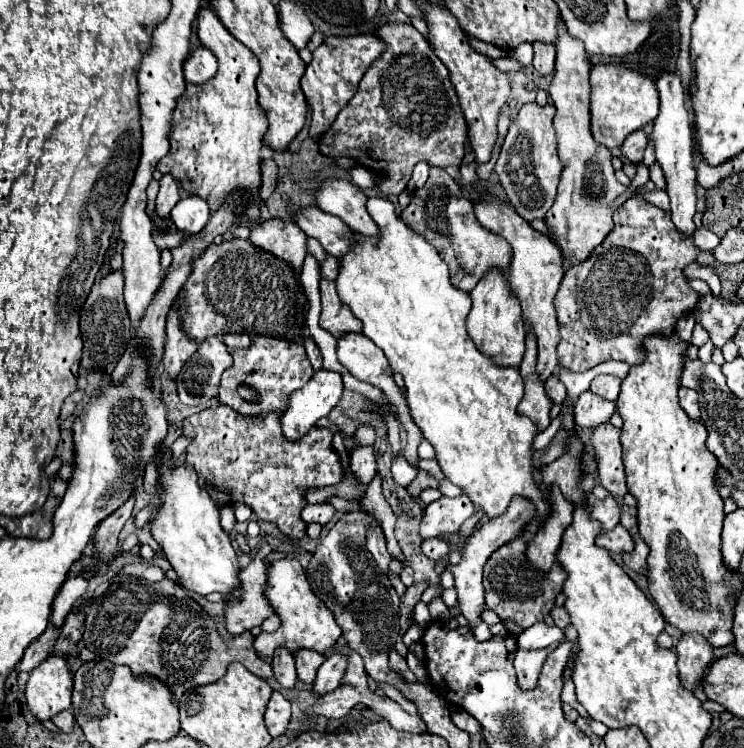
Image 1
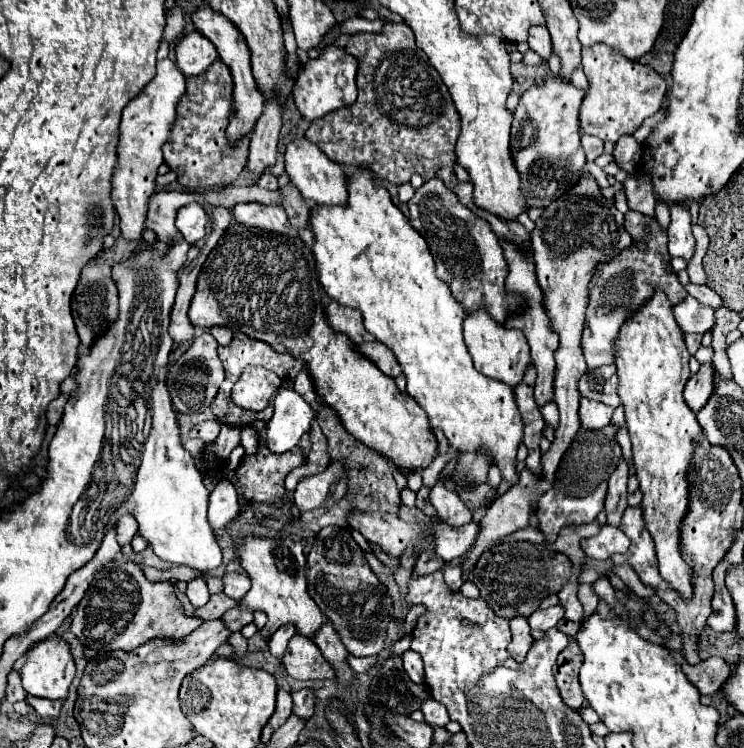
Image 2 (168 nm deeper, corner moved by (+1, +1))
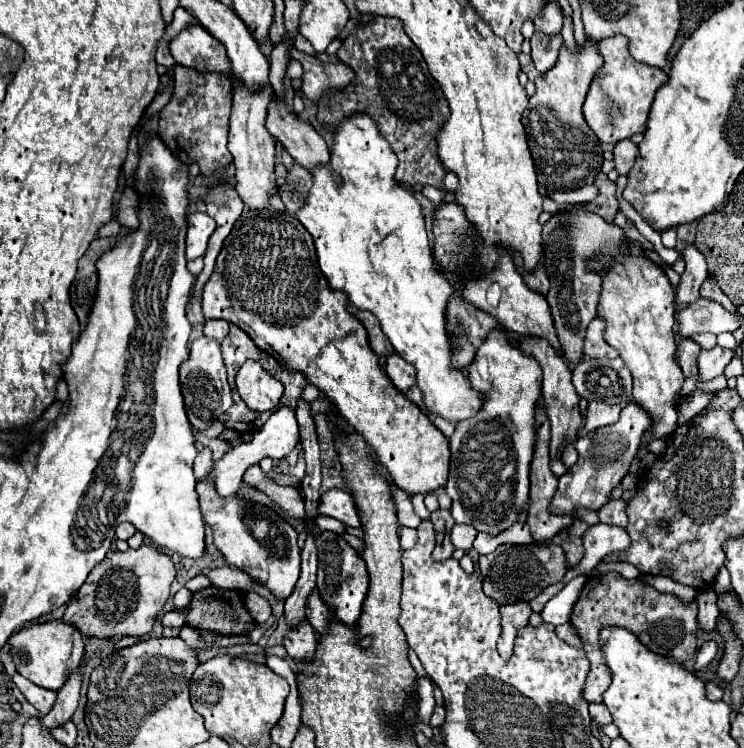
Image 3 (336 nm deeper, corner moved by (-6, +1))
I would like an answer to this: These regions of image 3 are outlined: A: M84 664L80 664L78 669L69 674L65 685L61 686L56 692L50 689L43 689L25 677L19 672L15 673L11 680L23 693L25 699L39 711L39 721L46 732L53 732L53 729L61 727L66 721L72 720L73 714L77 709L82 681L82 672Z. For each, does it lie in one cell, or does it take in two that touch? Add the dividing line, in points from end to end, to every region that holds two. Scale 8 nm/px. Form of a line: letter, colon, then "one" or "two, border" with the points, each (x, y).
A: two, border (56, 692), (56, 701), (47, 712), (40, 716)

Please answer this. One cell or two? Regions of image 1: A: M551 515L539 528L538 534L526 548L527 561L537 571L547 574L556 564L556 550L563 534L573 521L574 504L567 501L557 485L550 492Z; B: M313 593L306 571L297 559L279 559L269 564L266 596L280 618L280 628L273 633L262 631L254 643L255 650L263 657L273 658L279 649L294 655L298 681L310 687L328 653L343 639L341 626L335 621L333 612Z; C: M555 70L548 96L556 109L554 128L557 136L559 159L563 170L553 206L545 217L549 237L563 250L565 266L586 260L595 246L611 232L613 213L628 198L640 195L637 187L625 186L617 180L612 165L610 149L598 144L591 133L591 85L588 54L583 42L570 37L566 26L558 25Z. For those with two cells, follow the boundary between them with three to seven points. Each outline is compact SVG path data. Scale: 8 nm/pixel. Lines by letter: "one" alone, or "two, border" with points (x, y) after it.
A: one
B: two, border (294, 655), (300, 649), (307, 648), (326, 656)
C: one

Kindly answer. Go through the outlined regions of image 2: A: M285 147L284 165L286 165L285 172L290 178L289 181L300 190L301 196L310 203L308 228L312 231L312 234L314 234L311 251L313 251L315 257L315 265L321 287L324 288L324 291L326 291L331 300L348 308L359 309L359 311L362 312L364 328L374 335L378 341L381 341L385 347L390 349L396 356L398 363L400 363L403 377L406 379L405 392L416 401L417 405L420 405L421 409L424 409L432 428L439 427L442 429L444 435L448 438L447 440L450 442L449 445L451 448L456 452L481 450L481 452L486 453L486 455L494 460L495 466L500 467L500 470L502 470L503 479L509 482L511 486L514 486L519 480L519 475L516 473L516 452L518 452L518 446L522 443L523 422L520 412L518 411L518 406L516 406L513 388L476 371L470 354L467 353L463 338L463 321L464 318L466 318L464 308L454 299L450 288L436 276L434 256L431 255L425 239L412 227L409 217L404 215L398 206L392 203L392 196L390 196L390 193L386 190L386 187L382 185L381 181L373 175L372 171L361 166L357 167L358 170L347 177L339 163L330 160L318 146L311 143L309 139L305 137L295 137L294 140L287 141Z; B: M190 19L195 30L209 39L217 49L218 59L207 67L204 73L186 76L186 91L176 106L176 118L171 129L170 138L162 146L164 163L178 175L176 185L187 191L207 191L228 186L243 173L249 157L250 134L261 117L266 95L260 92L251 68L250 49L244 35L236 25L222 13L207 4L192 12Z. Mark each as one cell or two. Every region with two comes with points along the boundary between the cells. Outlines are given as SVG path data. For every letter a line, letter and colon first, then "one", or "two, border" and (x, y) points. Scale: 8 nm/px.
A: two, border (346, 176), (345, 188), (347, 196), (344, 204), (328, 205), (313, 203), (310, 205)
B: two, border (217, 59), (229, 71), (232, 85), (225, 139), (234, 145), (241, 138), (248, 137)

